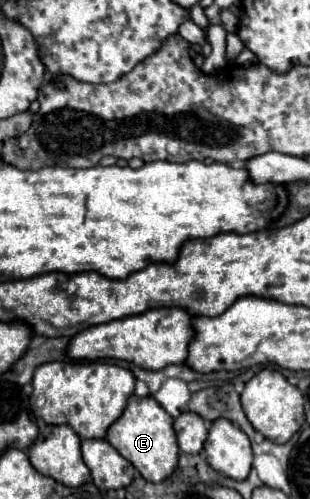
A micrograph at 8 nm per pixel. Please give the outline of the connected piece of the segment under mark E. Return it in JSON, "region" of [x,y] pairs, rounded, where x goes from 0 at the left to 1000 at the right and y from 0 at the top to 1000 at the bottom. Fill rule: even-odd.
{"region":[[[426,792],[387,840],[348,860],[342,880],[452,944],[471,964],[516,968],[542,960],[574,932],[574,884],[555,848],[561,840],[503,808],[497,796]]]}

